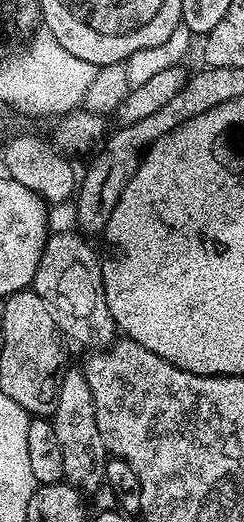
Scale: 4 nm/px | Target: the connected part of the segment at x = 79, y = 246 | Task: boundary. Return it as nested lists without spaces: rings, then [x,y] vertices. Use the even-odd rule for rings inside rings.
[[[73,232],[74,234],[54,234],[51,233],[46,239],[46,243],[43,246],[43,254],[40,256],[39,267],[36,268],[34,281],[32,283],[32,289],[40,296],[40,300],[44,300],[44,305],[48,307],[48,312],[52,315],[52,320],[56,320],[58,329],[62,331],[63,335],[67,339],[70,338],[74,342],[79,342],[82,346],[90,346],[91,351],[103,349],[110,345],[111,342],[115,341],[116,338],[116,327],[112,320],[112,312],[108,312],[108,300],[104,296],[104,280],[102,279],[102,263],[99,255],[94,255],[94,250],[89,246],[87,239],[83,237],[81,233]]]

